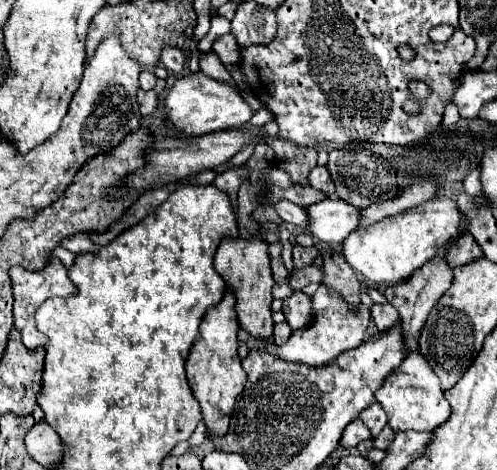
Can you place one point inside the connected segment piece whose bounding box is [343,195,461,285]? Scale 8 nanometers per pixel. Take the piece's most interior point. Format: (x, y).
(388, 252)

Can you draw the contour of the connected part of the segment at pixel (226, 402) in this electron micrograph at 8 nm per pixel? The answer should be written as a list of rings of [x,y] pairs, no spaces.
[[[227,289],[221,303],[217,303],[205,313],[199,331],[201,331],[201,339],[191,349],[187,365],[185,365],[187,379],[189,379],[189,387],[195,399],[201,405],[203,421],[209,429],[207,435],[225,435],[229,429],[229,419],[233,413],[235,399],[247,383],[247,373],[243,371],[241,359],[237,355],[239,321],[235,313],[235,295],[231,289]]]

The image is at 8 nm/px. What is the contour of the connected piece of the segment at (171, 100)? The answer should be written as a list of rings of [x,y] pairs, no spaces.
[[[203,71],[179,77],[169,91],[165,109],[171,125],[175,125],[179,131],[185,131],[189,135],[207,135],[217,131],[239,129],[247,125],[255,113],[235,87],[231,87],[229,83],[221,83],[205,75]]]

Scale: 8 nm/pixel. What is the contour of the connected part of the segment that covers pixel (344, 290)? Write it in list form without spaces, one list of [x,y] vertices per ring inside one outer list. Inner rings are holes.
[[[325,255],[325,285],[341,293],[349,305],[359,305],[359,277],[339,255]]]

